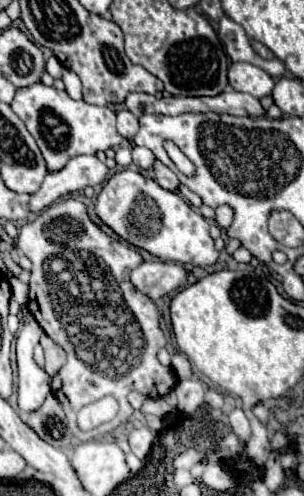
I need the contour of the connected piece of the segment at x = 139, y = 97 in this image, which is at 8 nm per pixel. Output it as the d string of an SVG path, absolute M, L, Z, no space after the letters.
M131 92L131 94L127 94L125 106L127 106L135 116L141 116L143 112L147 112L147 94L145 94L145 92Z

